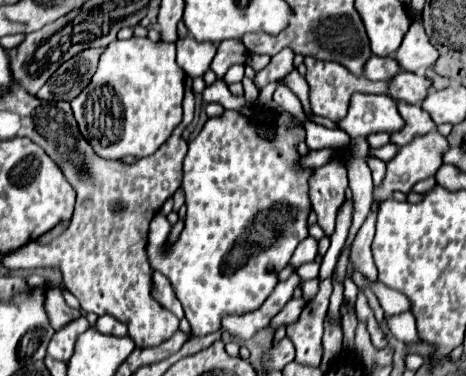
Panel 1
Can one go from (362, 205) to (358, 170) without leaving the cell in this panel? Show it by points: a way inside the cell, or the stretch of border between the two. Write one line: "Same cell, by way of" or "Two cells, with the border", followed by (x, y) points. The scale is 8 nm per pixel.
Same cell, by way of (365, 188)

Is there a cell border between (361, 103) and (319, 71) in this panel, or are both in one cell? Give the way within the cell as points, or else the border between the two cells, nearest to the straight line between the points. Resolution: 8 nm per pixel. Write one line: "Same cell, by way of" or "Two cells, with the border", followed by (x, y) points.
Two cells, with the border (337, 121), (343, 120), (348, 115), (349, 105), (354, 94), (388, 94)

